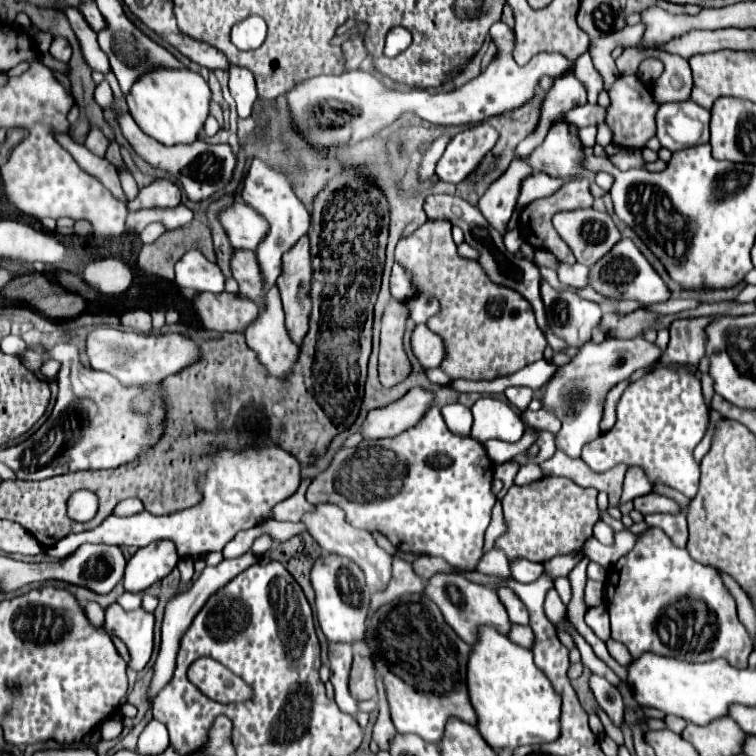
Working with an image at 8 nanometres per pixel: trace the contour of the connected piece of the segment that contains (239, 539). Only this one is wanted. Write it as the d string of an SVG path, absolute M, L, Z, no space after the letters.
M248 529L248 531L242 531L238 533L226 547L224 547L224 557L238 557L238 555L244 555L246 551L250 551L252 547L252 541L262 533L262 529Z

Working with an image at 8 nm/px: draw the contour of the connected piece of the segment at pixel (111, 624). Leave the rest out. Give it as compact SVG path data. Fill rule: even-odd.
M112 603L106 607L106 617L102 629L108 635L118 637L128 653L130 661L128 667L134 671L144 669L152 655L152 629L154 629L154 615L140 609L124 611L118 603Z

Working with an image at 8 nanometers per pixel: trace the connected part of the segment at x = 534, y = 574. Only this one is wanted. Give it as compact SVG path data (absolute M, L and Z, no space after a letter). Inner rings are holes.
M510 561L510 573L520 583L532 583L542 575L542 565L532 561Z

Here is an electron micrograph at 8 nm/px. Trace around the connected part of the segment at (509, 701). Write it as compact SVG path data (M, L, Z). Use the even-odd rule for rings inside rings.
M480 629L478 631L478 645L472 647L468 657L466 669L466 685L470 703L478 717L478 731L490 743L492 749L502 747L518 747L518 745L536 745L536 743L550 743L560 735L560 697L554 693L548 677L534 665L532 651L514 645L506 635L498 633L496 629Z

